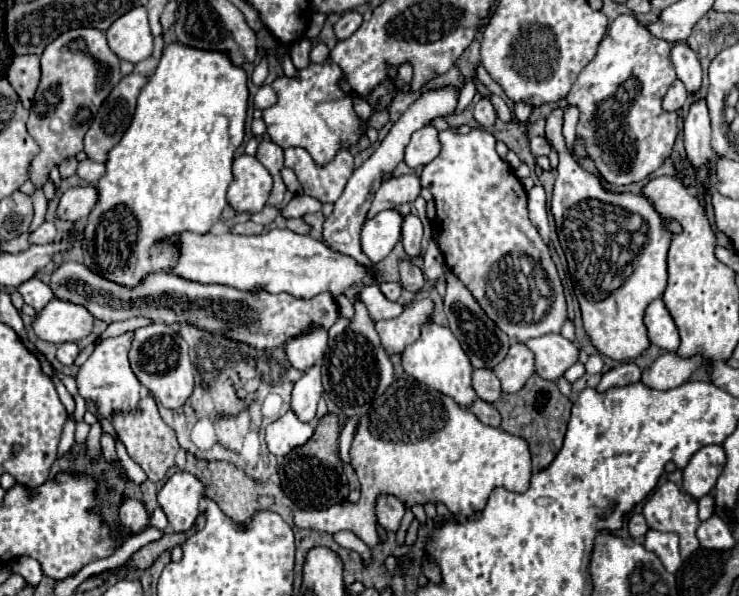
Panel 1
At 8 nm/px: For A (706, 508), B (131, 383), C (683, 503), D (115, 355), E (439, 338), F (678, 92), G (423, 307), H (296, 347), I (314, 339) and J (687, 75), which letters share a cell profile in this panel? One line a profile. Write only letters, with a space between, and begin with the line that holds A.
A
B D
C
E
F
G
H I
J

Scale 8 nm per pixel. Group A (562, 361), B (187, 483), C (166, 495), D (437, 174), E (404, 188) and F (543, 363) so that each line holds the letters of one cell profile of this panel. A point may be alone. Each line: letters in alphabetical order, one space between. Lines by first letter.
A F
B C
D
E

